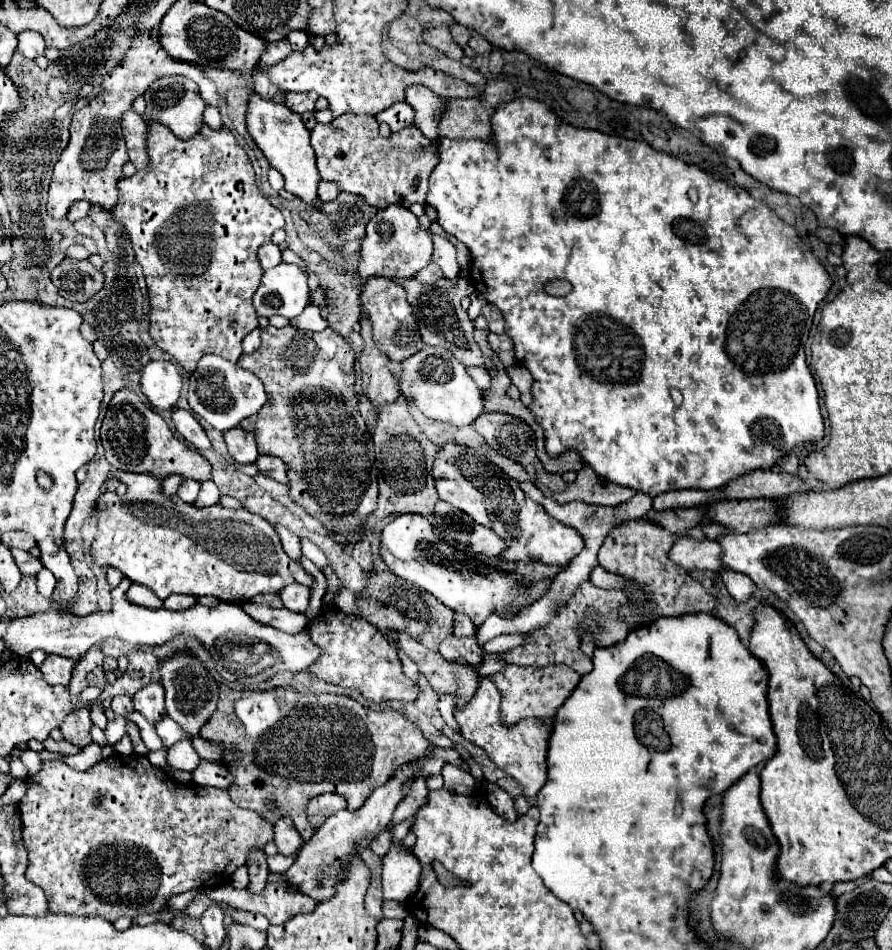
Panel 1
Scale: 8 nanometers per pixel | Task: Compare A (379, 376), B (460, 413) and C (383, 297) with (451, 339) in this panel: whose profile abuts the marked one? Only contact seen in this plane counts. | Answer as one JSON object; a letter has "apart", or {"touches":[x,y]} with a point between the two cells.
{"A":"apart","B":{"touches":[449,353]},"C":{"touches":[412,311]}}

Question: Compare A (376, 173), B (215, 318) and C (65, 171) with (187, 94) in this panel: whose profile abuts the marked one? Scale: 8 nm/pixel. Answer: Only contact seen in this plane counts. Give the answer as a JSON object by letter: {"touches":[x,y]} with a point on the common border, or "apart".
{"A":"apart","B":{"touches":[172,131]},"C":{"touches":[184,76]}}

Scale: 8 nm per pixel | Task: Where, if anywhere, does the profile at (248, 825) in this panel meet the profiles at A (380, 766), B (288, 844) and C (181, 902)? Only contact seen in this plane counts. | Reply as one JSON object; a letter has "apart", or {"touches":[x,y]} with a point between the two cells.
{"A":{"touches":[248,808]},"B":{"touches":[273,832]},"C":{"touches":[180,893]}}

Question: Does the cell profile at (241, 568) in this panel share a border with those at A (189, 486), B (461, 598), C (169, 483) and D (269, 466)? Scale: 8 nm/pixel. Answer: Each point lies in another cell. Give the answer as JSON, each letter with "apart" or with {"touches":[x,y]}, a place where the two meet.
{"A":{"touches":[184,501]},"B":"apart","C":{"touches":[164,492]},"D":"apart"}

